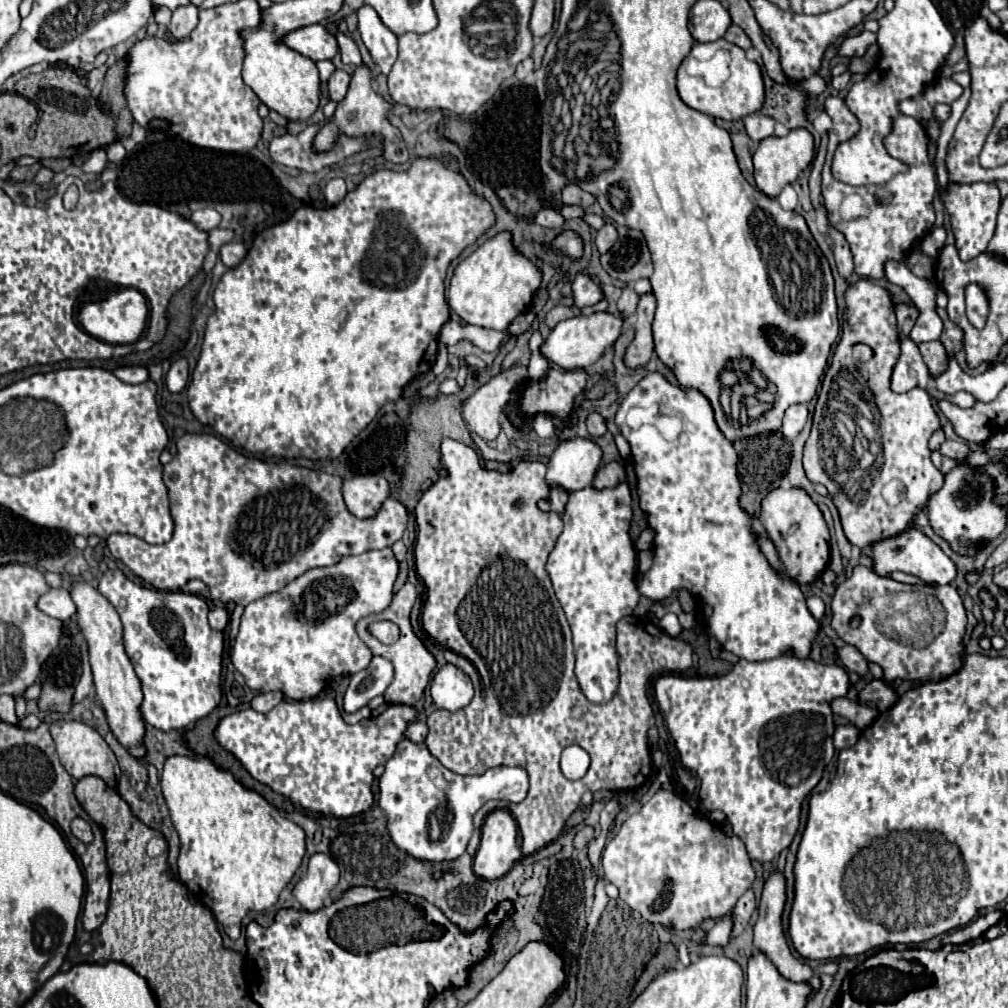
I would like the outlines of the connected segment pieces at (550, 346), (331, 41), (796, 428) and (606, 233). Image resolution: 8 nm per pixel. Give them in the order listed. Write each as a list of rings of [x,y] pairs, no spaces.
[[[608,311],[566,319],[552,329],[552,333],[542,345],[542,353],[562,369],[578,369],[578,367],[584,369],[596,363],[604,355],[604,351],[616,343],[616,339],[622,335],[622,329],[624,329],[624,319],[618,313],[608,313]]]
[[[308,25],[308,27],[300,27],[296,31],[284,33],[282,43],[286,43],[288,49],[292,49],[312,61],[332,59],[338,49],[336,39],[322,25]]]
[[[792,405],[786,415],[784,415],[784,425],[782,425],[782,435],[786,439],[794,439],[806,425],[808,419],[808,409],[806,405]]]
[[[604,223],[604,227],[596,235],[596,249],[600,253],[606,253],[616,241],[618,241],[618,233],[616,233],[614,225],[612,223]]]

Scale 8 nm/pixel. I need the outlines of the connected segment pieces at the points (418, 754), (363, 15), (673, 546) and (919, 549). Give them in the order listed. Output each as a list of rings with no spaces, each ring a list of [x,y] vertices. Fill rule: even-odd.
[[[402,739],[396,747],[396,753],[388,759],[384,775],[380,781],[380,801],[378,805],[386,811],[388,831],[394,843],[414,855],[416,859],[426,861],[442,861],[456,859],[466,851],[466,845],[472,837],[472,817],[474,813],[490,799],[504,799],[510,803],[522,803],[528,795],[528,773],[522,767],[494,767],[484,775],[458,775],[446,769],[436,757],[430,755],[424,743],[412,743],[410,739]]]
[[[364,5],[358,11],[358,29],[360,29],[364,45],[368,47],[370,55],[372,55],[372,61],[378,65],[380,73],[384,77],[388,77],[388,73],[398,57],[396,35],[388,27],[384,27],[384,23],[376,15],[376,11],[368,5]]]
[[[650,373],[650,375],[646,375],[646,377],[624,397],[624,401],[622,401],[622,405],[620,405],[618,413],[616,413],[616,425],[618,425],[620,433],[628,439],[628,443],[630,443],[630,447],[632,447],[632,461],[634,461],[634,469],[636,469],[636,477],[638,477],[640,507],[642,507],[644,513],[648,515],[648,525],[654,527],[654,531],[656,531],[656,539],[654,539],[654,547],[652,547],[652,549],[654,549],[654,563],[652,563],[652,567],[644,573],[644,577],[642,577],[642,581],[640,581],[640,585],[638,585],[640,595],[650,597],[650,599],[654,599],[654,601],[660,601],[660,599],[666,599],[666,597],[670,595],[670,591],[674,591],[674,589],[688,589],[692,595],[702,597],[702,599],[704,599],[708,605],[712,605],[712,609],[714,609],[712,617],[708,619],[708,633],[714,635],[714,637],[722,643],[722,647],[724,647],[726,651],[730,651],[730,653],[742,657],[742,659],[748,659],[748,661],[764,661],[764,659],[774,659],[774,657],[778,657],[778,655],[784,655],[786,651],[792,651],[796,657],[806,659],[806,657],[810,655],[812,643],[816,641],[816,637],[818,637],[822,625],[820,625],[820,621],[814,619],[812,613],[808,611],[808,607],[806,607],[806,597],[802,595],[800,587],[798,587],[792,579],[780,577],[780,575],[768,565],[766,557],[760,553],[758,543],[756,543],[756,539],[754,539],[752,523],[750,523],[752,519],[750,519],[748,513],[744,513],[744,511],[738,507],[738,497],[740,497],[740,481],[738,481],[738,473],[736,473],[738,455],[736,455],[732,443],[726,441],[724,435],[720,435],[720,431],[718,431],[718,427],[716,427],[716,423],[714,423],[714,415],[712,415],[712,407],[710,407],[708,399],[706,399],[704,395],[700,395],[698,391],[692,391],[692,389],[678,389],[678,387],[670,385],[660,373]],[[654,403],[660,403],[660,415],[674,415],[674,417],[680,419],[680,425],[682,425],[682,427],[680,427],[680,433],[678,433],[674,439],[672,439],[670,435],[666,435],[660,427],[638,427],[638,429],[630,429],[630,427],[626,425],[626,413],[628,413],[628,409],[640,407],[640,405],[654,405]]]
[[[910,527],[908,531],[896,535],[892,539],[884,539],[880,543],[874,543],[870,555],[874,559],[874,571],[878,575],[888,575],[900,583],[948,585],[954,581],[954,577],[958,573],[954,561],[934,541],[930,541],[922,531],[918,531],[914,527]]]

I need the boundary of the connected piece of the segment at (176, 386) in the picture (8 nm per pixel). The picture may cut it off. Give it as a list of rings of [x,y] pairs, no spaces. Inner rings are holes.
[[[184,357],[176,359],[166,375],[166,387],[172,391],[172,393],[178,393],[186,387],[188,383],[188,361]]]

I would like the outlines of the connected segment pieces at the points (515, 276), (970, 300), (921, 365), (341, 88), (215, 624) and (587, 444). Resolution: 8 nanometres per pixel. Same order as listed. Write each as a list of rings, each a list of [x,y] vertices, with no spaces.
[[[500,233],[458,263],[448,289],[448,305],[462,321],[484,329],[504,331],[514,317],[528,309],[530,299],[540,285],[540,271],[534,263],[518,255],[508,239],[508,233]]]
[[[968,285],[966,287],[966,311],[974,311],[974,305],[988,305],[988,299],[978,285]]]
[[[910,337],[902,339],[902,353],[900,353],[898,363],[894,365],[890,389],[894,393],[904,393],[914,387],[926,389],[928,379],[930,379],[930,371],[928,371],[926,363],[922,361],[922,355],[920,355],[916,343]]]
[[[336,69],[328,81],[328,89],[330,89],[330,99],[334,101],[342,101],[346,91],[348,91],[348,83],[350,83],[350,75],[342,69]]]
[[[214,607],[210,613],[208,613],[208,621],[210,621],[210,627],[214,631],[224,631],[226,625],[228,625],[228,613],[224,607]]]
[[[576,437],[576,439],[568,439],[568,441],[558,441],[558,447],[548,463],[548,475],[546,475],[548,485],[552,485],[552,487],[556,485],[566,491],[578,491],[580,487],[588,487],[600,465],[600,459],[602,459],[602,451],[590,439]]]

